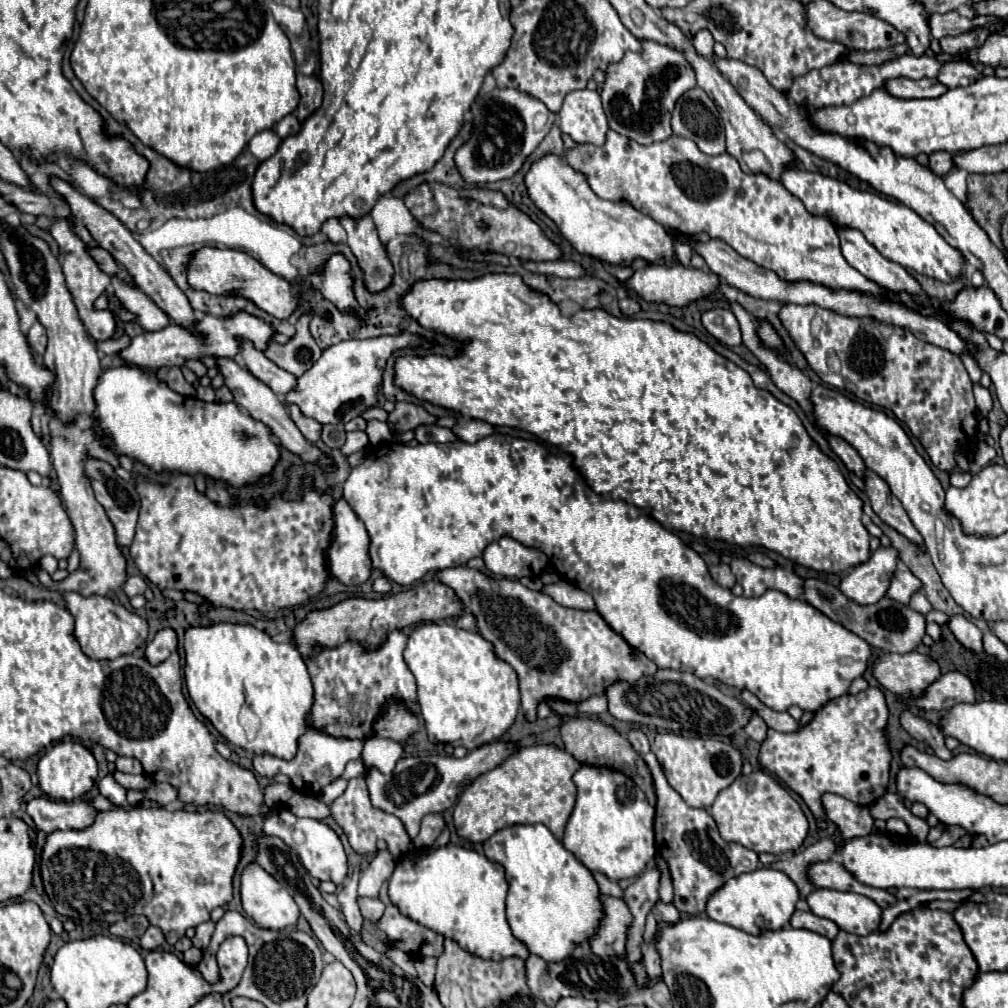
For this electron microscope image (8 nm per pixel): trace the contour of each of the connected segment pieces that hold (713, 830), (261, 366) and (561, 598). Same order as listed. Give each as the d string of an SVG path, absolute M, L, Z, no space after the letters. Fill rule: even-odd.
M652 753L644 755L646 765L652 771L654 777L654 789L656 789L656 847L662 859L666 861L672 883L674 883L674 907L684 915L698 915L704 913L706 903L714 891L718 891L728 879L756 871L760 867L758 853L750 851L738 843L726 843L714 819L706 813L706 809L694 809L680 799L680 795L668 785L664 771L656 757Z
M244 343L242 345L242 359L246 363L246 369L260 379L262 383L266 383L276 395L284 397L288 395L288 391L292 391L292 387L296 387L296 375L280 369L276 363L272 363L262 351L254 349L252 343Z
M556 581L556 583L544 585L542 591L548 593L556 603L560 603L560 605L564 605L564 607L588 609L588 611L596 607L596 605L594 605L594 599L592 599L586 591L570 585L568 581Z

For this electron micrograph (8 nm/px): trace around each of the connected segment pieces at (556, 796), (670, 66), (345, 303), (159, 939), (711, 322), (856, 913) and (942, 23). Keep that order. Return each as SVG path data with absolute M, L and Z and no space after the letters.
M554 745L522 747L462 791L454 807L456 833L470 843L484 843L504 827L518 823L542 823L558 841L562 841L564 825L576 801L576 785L572 775L578 767L580 763L568 751Z
M644 39L638 53L628 51L620 61L606 67L606 79L602 83L600 97L608 117L608 127L642 145L664 141L666 123L670 123L670 113L678 97L694 87L694 71L678 51Z
M342 255L330 257L330 261L324 265L322 275L312 275L306 285L318 287L326 299L330 299L340 311L354 309L356 315L364 315L360 305L354 299L352 293L352 277L350 277L350 263Z
M148 927L146 933L144 933L142 939L140 939L140 947L142 947L144 951L154 951L154 949L158 949L162 943L164 943L164 935L162 935L162 931L156 929L156 927Z
M710 309L702 315L702 325L710 335L714 335L718 341L726 343L728 347L742 343L740 325L730 309Z
M816 889L806 901L814 915L830 919L842 931L854 935L870 935L882 921L882 909L872 899L858 893Z
M950 11L944 15L940 15L940 13L928 15L930 37L934 37L934 39L942 39L946 35L960 35L974 27L990 27L994 31L998 25L1000 25L998 17L984 17L984 15L962 17L958 11Z

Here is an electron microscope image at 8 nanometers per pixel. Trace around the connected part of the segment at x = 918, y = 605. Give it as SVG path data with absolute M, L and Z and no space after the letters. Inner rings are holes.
M914 593L912 599L910 599L910 607L912 607L914 611L918 611L918 613L924 613L924 615L932 611L932 605L930 605L930 601L926 599L924 593Z

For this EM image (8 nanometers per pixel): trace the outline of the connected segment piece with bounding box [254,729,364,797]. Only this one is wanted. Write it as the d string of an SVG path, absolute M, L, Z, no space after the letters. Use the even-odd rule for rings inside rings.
M310 729L306 735L300 737L300 743L298 743L298 753L292 761L284 761L284 759L278 759L278 757L272 757L272 755L256 755L254 757L254 769L270 779L278 773L284 773L290 777L292 781L292 787L304 795L312 795L312 797L318 797L318 793L334 783L348 761L352 759L358 759L360 753L362 753L362 747L364 747L364 741L362 739L344 739L344 737L334 737L334 735L328 735L328 733L322 733L322 731L316 731L316 729Z

